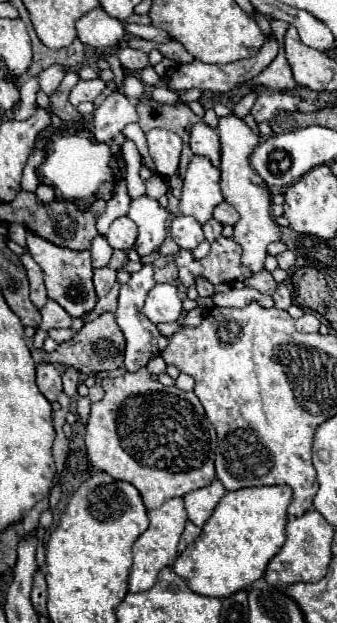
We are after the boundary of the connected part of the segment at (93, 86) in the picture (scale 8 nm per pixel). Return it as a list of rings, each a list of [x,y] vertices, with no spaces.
[[[91,79],[91,81],[79,81],[71,93],[69,93],[69,103],[71,105],[79,105],[83,101],[93,101],[103,89],[107,87],[107,83],[103,79]]]

